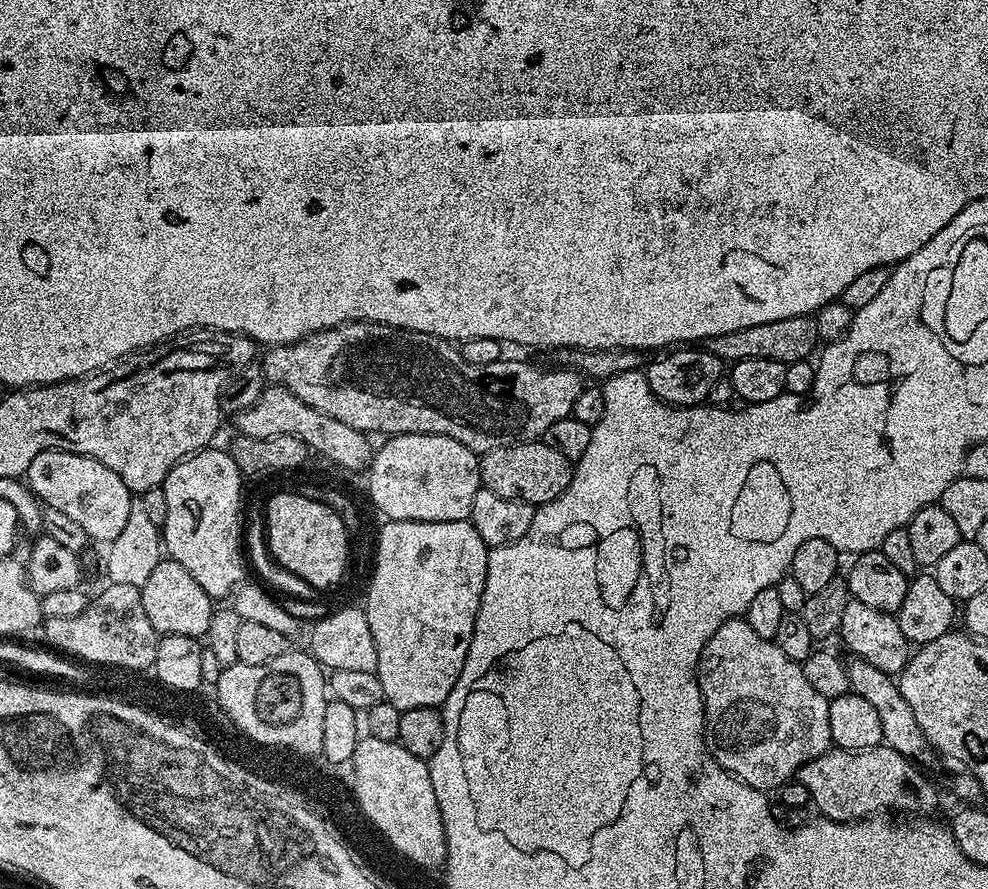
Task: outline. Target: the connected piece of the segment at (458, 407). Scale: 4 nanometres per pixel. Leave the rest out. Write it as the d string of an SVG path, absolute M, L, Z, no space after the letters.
M352 320L337 328L311 332L293 344L278 344L267 349L262 356L265 381L280 384L294 398L302 398L306 406L314 406L346 426L365 434L385 432L385 437L408 434L445 435L462 443L470 451L483 454L502 446L524 444L527 440L540 440L554 422L571 416L578 394L586 387L579 371L567 366L539 368L524 360L501 358L490 366L470 366L462 358L459 347L441 336L421 332L406 332L385 324L371 324L365 320Z

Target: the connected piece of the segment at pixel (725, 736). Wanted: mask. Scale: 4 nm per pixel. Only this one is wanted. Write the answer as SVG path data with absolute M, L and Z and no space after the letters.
M737 618L727 620L725 624L718 626L718 630L714 630L710 642L706 642L706 646L702 650L700 661L696 667L695 679L700 687L704 703L704 741L708 744L710 754L730 775L746 782L746 786L754 786L759 792L765 794L775 793L783 784L789 783L799 773L802 765L818 758L823 752L827 752L833 747L832 735L830 734L829 701L822 698L822 694L818 694L818 690L814 690L814 686L810 686L810 682L806 682L806 674L802 674L800 665L800 662L792 661L782 654L782 650L778 648L774 640L767 640L756 633L748 625L747 619Z

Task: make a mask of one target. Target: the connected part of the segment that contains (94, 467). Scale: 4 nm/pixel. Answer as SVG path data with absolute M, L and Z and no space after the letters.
M52 448L49 452L38 454L38 458L30 462L26 483L41 505L58 510L71 521L78 522L89 541L111 542L125 529L134 494L128 489L126 482L122 482L122 478L114 474L114 470L110 470L110 466L102 466L102 462L94 458Z

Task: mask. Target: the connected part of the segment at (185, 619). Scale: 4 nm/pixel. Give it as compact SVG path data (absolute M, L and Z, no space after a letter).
M161 558L154 570L150 573L144 585L139 587L142 594L142 606L146 610L146 618L150 618L150 626L160 636L195 636L197 638L207 637L210 630L210 618L214 611L212 597L194 582L190 570L171 558Z

